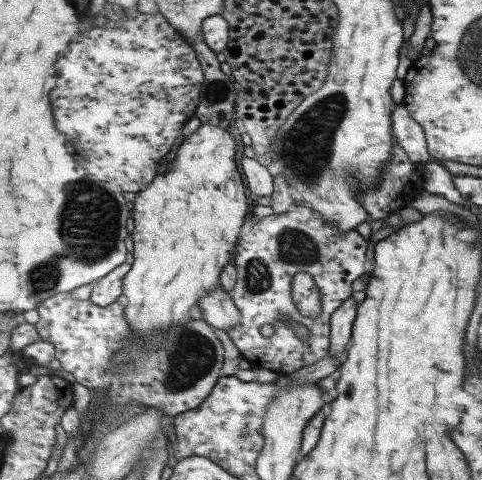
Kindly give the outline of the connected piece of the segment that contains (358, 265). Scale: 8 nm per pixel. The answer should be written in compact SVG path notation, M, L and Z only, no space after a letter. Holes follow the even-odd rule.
M297 205L283 214L273 214L263 219L255 220L251 231L237 243L236 258L233 264L237 271L237 282L231 291L232 299L240 309L240 325L229 328L228 333L233 345L239 349L242 357L249 361L255 368L263 367L285 376L301 369L309 364L315 364L331 353L332 315L340 309L341 304L351 295L351 285L357 277L365 273L365 253L367 241L357 231L341 233L335 223L325 222L322 216L307 206ZM296 273L309 273L319 287L321 293L321 313L316 319L311 317L295 317L295 311L291 311L291 285ZM279 316L289 319L291 324L301 324L309 329L308 337L297 337L291 329L291 325L285 325ZM269 324L275 327L275 332L264 337L260 332L261 326Z

